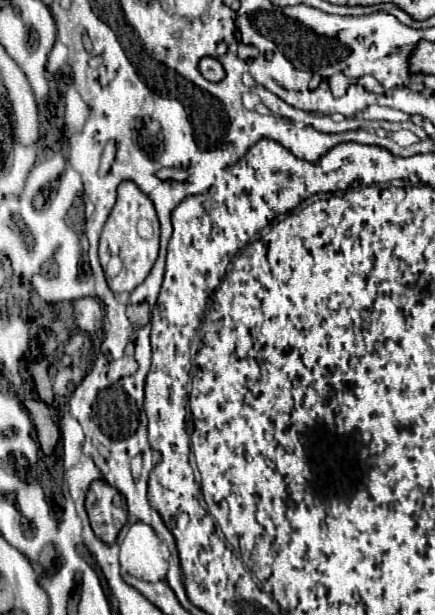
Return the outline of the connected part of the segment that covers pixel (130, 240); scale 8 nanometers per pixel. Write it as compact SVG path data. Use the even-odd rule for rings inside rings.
M122 181L118 185L118 199L116 205L102 229L102 237L100 237L100 261L106 267L108 265L108 257L118 255L122 261L122 271L116 277L108 279L110 289L120 295L120 293L130 293L136 285L140 285L146 275L150 273L156 257L158 257L158 237L160 237L160 225L158 225L158 217L154 211L152 201L140 191L140 187L134 181ZM140 219L148 219L150 223L154 223L154 235L144 239L152 232L152 227Z

